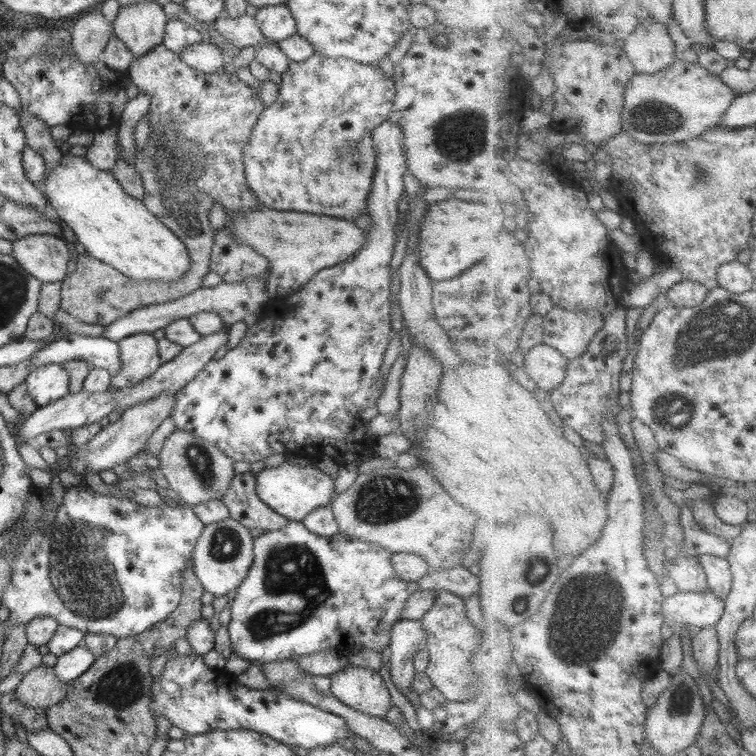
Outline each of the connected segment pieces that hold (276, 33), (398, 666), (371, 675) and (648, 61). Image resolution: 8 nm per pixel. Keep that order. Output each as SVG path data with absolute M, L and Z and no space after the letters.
M285 5L260 8L255 17L264 37L276 43L297 34L296 21Z
M400 619L390 629L390 674L396 688L405 695L412 691L412 680L417 673L414 657L425 648L426 630L420 620Z
M348 664L344 669L331 674L329 677L332 682L330 693L351 709L376 717L384 717L393 706L386 682L378 671Z
M650 18L642 25L627 39L625 52L635 63L639 74L658 74L679 60L676 57L677 45L666 24Z

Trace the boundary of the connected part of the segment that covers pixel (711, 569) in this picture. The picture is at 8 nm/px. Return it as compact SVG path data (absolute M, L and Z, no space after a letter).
M714 554L701 555L700 561L708 571L708 580L712 591L720 599L726 601L734 589L735 576L732 562L729 558L714 556Z

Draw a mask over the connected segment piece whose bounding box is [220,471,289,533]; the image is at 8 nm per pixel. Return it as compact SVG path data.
M249 471L232 478L230 489L220 499L229 509L230 517L245 528L258 529L261 533L287 527L289 521L258 498L256 476Z

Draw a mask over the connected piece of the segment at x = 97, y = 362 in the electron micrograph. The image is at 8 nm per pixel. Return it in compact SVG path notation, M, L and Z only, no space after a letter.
M66 332L62 338L38 350L30 359L32 368L44 364L61 365L68 361L84 361L92 364L93 368L107 370L112 376L120 372L118 343L102 336Z

